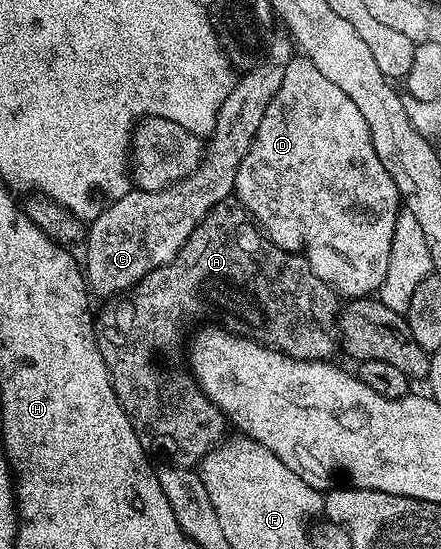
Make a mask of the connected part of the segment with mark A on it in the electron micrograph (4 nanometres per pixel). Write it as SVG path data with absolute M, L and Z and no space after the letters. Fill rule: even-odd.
M230 197L225 199L223 202L218 202L218 204L209 211L206 216L201 219L201 221L197 224L197 228L193 228L193 232L189 236L189 240L185 240L185 244L181 247L181 249L177 252L177 256L173 259L172 262L169 264L165 264L161 268L157 268L153 272L149 272L143 277L142 280L136 286L131 287L130 290L112 297L110 300L104 301L102 303L103 311L98 311L97 317L94 319L95 324L95 343L99 346L99 351L101 352L101 356L105 360L105 364L109 368L109 372L111 373L111 383L113 384L113 388L115 389L115 395L117 396L117 400L121 404L121 408L123 411L129 415L131 418L131 423L133 424L133 428L137 432L137 436L141 440L141 444L143 445L143 449L150 452L152 455L155 454L167 454L166 461L168 463L174 464L176 466L185 466L188 468L194 467L196 464L202 462L203 458L214 446L219 445L220 442L224 441L225 435L228 433L226 430L229 430L229 423L226 418L224 418L221 411L214 404L211 403L209 400L209 396L205 396L205 392L202 388L199 387L198 382L195 380L194 374L191 372L190 365L187 360L187 356L185 353L185 339L188 337L189 329L187 330L187 325L190 324L191 318L199 317L203 319L199 320L214 320L216 323L222 324L226 329L230 330L233 334L242 334L248 338L254 338L256 342L264 343L268 346L274 346L275 349L283 351L284 354L292 354L295 358L309 358L312 360L323 360L326 359L328 356L331 356L331 353L334 350L337 350L337 342L333 335L336 333L337 330L337 319L339 317L339 311L341 309L341 298L336 291L331 289L329 283L321 278L321 276L317 276L317 272L313 272L313 268L308 264L306 257L302 253L299 252L292 252L289 250L283 250L280 246L272 242L270 238L267 237L266 233L257 225L254 218L251 217L251 213L248 212L241 203L238 202L234 197Z

